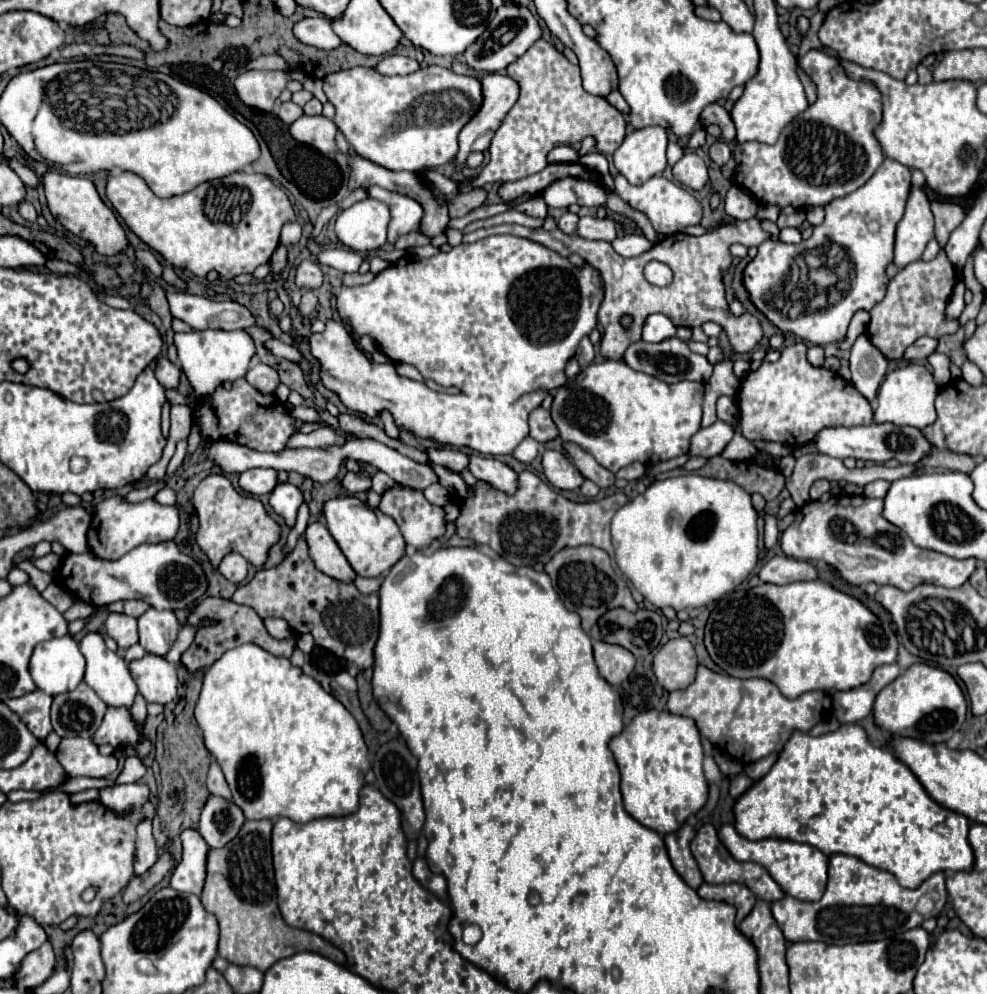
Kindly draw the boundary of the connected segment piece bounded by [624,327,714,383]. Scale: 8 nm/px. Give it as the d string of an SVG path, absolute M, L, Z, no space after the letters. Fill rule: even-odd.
M678 327L676 335L670 337L670 339L664 339L656 345L652 343L644 343L644 341L636 341L628 347L628 351L624 353L624 361L626 365L630 365L632 369L636 371L642 371L642 373L648 373L664 383L678 383L678 381L700 381L700 383L706 383L712 375L712 365L708 363L706 357L690 351L690 347L686 345L686 341L690 339L690 329L686 327Z

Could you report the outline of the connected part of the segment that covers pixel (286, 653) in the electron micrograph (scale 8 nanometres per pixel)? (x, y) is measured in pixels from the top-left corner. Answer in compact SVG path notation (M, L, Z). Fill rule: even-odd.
M210 597L210 599L204 599L202 603L198 603L194 607L192 615L188 617L188 623L196 623L202 617L218 619L220 623L214 625L214 627L202 627L202 629L198 629L194 643L182 655L182 663L188 667L188 671L198 671L202 667L210 667L224 651L228 651L232 647L238 647L242 643L256 643L262 649L266 649L266 651L270 651L272 655L278 655L278 657L290 657L292 651L296 649L296 639L294 637L290 637L290 639L274 639L274 637L270 637L268 631L266 631L266 627L264 627L264 623L262 623L262 619L258 617L258 613L252 607L238 605L238 603L220 599L220 597Z

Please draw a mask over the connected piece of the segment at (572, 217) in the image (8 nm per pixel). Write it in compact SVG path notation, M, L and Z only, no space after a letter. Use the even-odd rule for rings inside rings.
M566 211L566 213L558 219L558 227L560 227L564 233L568 233L568 235L574 235L576 223L578 223L578 215L576 215L576 213L570 213L570 211Z

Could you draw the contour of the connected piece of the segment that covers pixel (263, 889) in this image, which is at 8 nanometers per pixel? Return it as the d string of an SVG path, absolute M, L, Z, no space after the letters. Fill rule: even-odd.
M246 821L234 841L222 849L212 849L208 853L208 877L200 899L204 909L214 913L220 923L220 957L234 965L250 965L266 971L272 967L272 963L276 963L276 959L284 959L300 951L316 951L318 955L344 965L344 953L330 941L310 931L294 931L286 927L276 905L270 835L272 821Z

